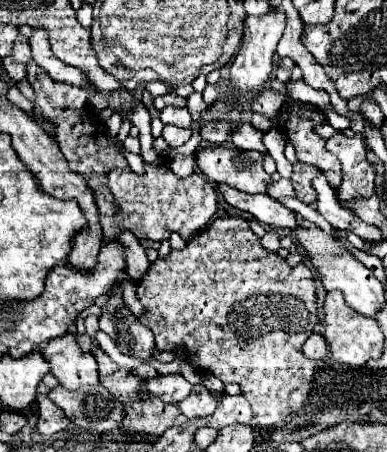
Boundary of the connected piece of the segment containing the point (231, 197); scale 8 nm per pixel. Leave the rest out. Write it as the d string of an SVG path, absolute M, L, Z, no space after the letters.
M224 183L218 185L220 193L224 195L224 199L240 209L250 213L254 219L258 219L260 223L266 223L270 227L288 227L288 229L298 229L298 221L296 221L296 213L290 211L287 207L267 194L250 194L236 191L232 187L226 187Z

